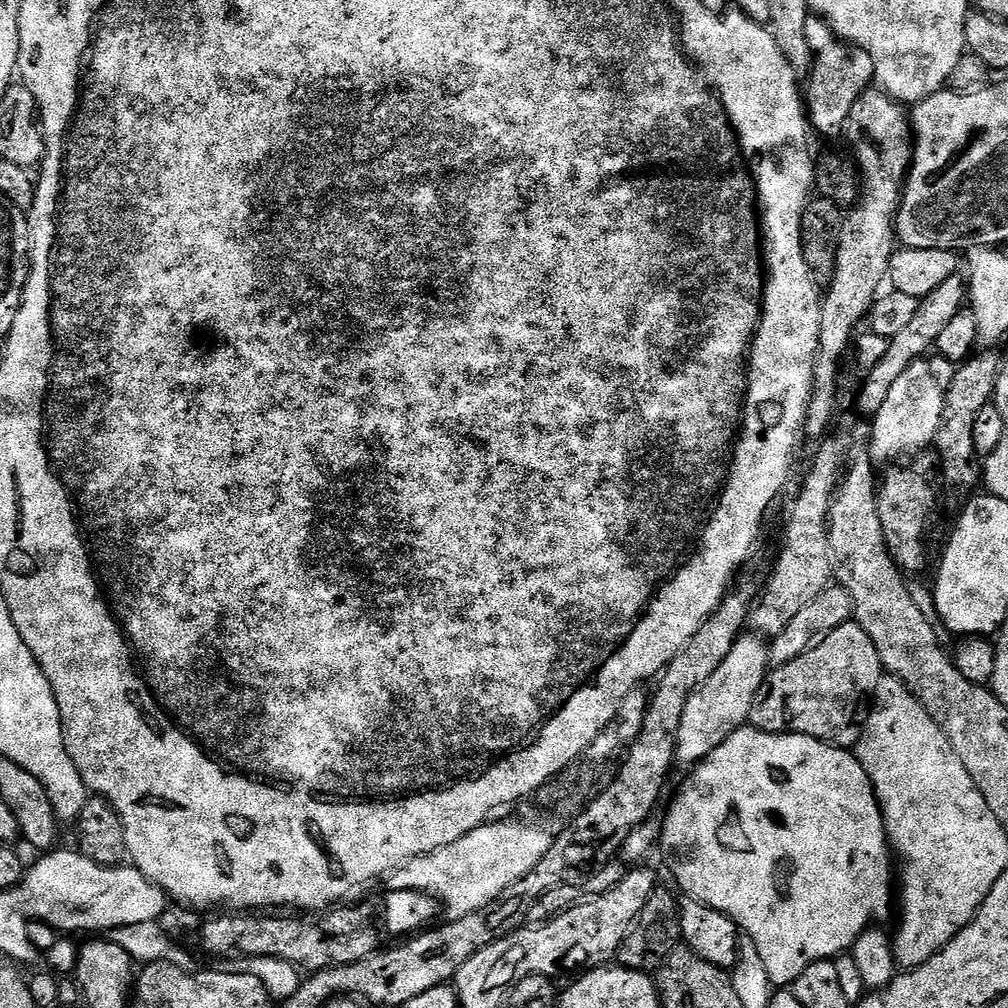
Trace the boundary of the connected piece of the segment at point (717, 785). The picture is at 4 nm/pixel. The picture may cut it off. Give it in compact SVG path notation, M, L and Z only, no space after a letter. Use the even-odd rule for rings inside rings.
M751 726L740 728L734 734L730 734L730 738L726 738L726 742L722 742L722 746L718 746L718 750L711 752L706 759L695 768L687 773L688 781L680 788L680 793L672 800L672 805L668 808L668 813L662 816L662 827L660 829L659 847L664 847L664 852L668 855L668 864L672 867L672 872L676 875L676 880L680 883L679 891L685 897L702 902L706 906L710 906L714 910L718 910L722 914L726 914L741 933L747 939L754 942L754 946L758 946L758 954L762 954L762 963L766 966L766 974L770 974L770 982L774 986L791 986L798 978L798 974L802 974L802 970L806 970L806 966L810 966L810 962L818 962L819 960L831 960L841 954L847 953L851 949L853 942L866 931L873 923L884 922L888 915L894 912L894 853L888 843L888 831L884 829L884 816L880 812L880 803L876 800L876 791L872 789L870 778L866 774L866 770L862 770L862 766L857 762L855 755L847 748L836 748L833 744L827 744L821 740L815 740L809 736L803 736L797 732L763 732Z

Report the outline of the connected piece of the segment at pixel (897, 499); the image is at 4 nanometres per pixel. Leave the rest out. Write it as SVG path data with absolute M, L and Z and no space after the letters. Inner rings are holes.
M921 454L911 462L889 467L885 472L888 473L879 481L876 501L882 534L888 543L888 553L901 572L920 572L928 564L928 531L931 530L932 519L936 516L937 457Z

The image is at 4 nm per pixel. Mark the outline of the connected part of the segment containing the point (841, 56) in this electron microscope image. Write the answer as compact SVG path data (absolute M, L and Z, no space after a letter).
M812 14L809 15L806 22L806 38L810 41L810 50L812 51L812 71L807 77L808 88L806 84L806 115L810 121L811 127L816 128L824 136L836 136L845 131L850 118L850 110L854 102L858 102L860 95L868 91L874 80L874 62L870 62L870 54L866 54L860 48L854 48L851 44L844 43L840 37L834 34L834 30L821 17Z

